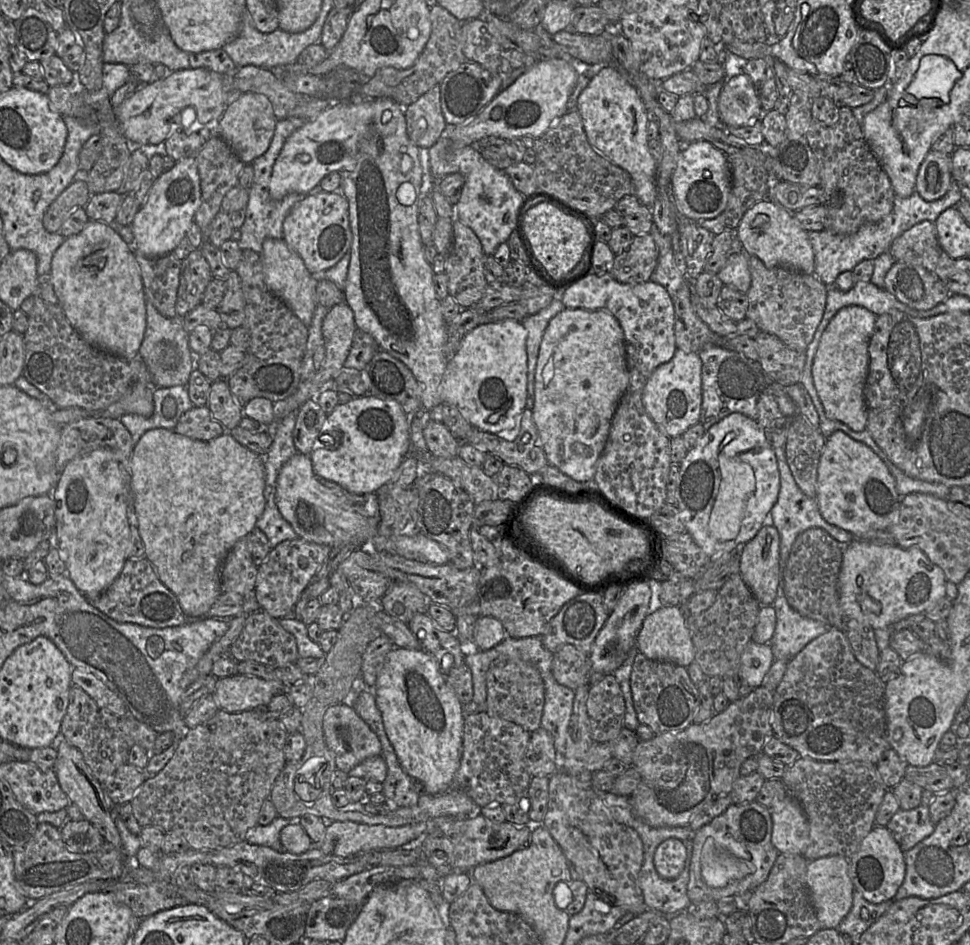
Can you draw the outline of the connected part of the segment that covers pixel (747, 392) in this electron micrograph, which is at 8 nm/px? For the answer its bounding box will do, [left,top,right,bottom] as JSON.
[699,346,775,430]

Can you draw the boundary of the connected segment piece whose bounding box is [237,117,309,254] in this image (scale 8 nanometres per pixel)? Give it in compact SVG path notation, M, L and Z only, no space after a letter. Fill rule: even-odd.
M289 117L283 120L277 120L275 132L267 151L256 158L252 163L254 170L253 182L249 188L249 199L245 208L245 220L240 228L241 238L237 242L240 249L251 249L260 254L262 252L263 241L266 238L283 239L283 221L296 203L301 201L305 195L291 193L281 200L274 200L270 196L269 183L272 169L278 158L284 143L288 137L298 128L309 122L308 120L297 117Z

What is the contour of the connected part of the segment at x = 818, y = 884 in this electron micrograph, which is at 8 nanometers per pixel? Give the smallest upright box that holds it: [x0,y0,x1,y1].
[806,855,854,929]

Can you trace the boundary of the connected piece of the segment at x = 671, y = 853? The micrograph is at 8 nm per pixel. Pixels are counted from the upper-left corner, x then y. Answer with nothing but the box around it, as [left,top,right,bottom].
[654,838,686,879]

